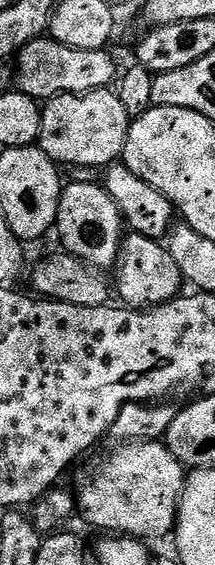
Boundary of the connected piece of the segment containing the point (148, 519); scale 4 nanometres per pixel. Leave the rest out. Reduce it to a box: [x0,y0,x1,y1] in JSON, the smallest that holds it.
[77,440,185,542]

